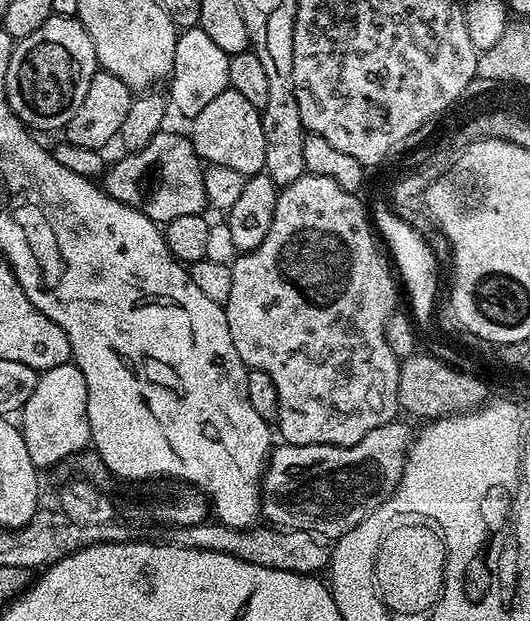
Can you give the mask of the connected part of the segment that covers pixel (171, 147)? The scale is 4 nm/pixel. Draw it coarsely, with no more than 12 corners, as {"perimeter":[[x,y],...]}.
{"perimeter":[[164,128],[106,167],[113,200],[166,224],[208,209],[204,163]]}

